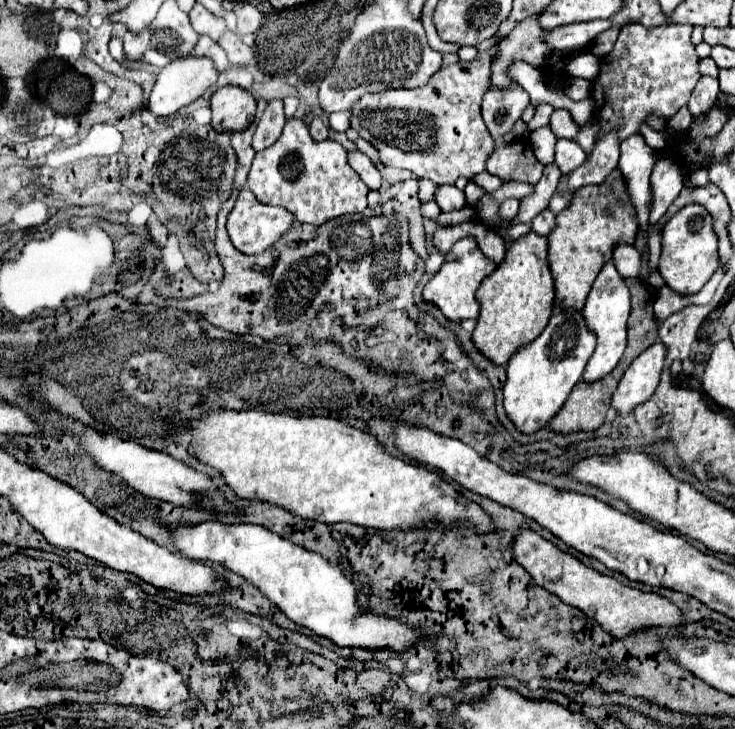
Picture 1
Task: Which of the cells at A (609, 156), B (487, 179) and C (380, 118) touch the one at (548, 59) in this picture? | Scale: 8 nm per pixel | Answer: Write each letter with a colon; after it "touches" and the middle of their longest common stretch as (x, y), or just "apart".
A: apart
B: apart
C: touches (489, 74)

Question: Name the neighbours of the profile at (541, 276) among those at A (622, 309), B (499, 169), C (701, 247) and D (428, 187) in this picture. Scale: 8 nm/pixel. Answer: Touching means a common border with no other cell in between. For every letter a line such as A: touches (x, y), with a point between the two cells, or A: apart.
A: apart
B: apart
C: apart
D: apart

